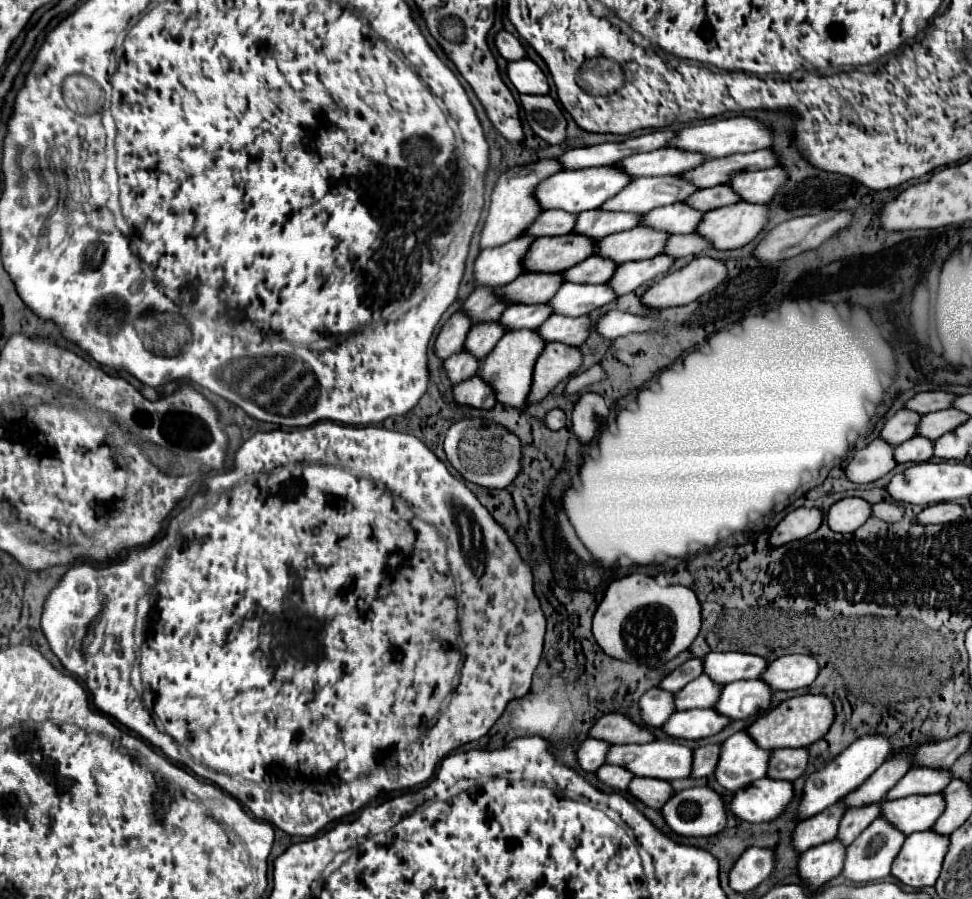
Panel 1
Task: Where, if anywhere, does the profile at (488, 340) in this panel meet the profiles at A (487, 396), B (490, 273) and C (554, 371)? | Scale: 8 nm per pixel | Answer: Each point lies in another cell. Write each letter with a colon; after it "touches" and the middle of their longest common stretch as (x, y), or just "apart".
A: apart
B: apart
C: apart

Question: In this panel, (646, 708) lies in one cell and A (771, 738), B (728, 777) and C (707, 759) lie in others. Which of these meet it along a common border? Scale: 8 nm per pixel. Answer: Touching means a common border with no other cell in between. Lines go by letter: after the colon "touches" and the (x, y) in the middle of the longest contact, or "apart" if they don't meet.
A: apart
B: apart
C: apart

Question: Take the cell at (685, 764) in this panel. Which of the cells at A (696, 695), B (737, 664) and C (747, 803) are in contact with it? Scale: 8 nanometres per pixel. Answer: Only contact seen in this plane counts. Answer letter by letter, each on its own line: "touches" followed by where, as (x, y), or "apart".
A: apart
B: apart
C: apart

